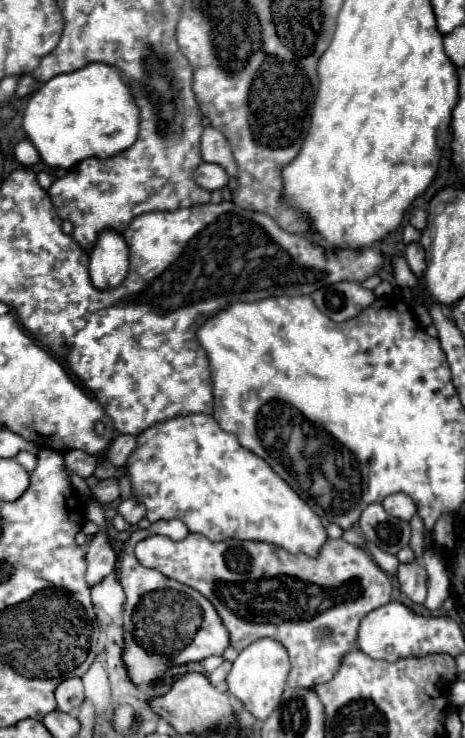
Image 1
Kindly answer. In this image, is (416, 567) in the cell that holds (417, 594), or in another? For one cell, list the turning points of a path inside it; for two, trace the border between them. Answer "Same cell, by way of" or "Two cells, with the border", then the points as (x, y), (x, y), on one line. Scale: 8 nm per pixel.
Same cell, by way of (420, 584)

